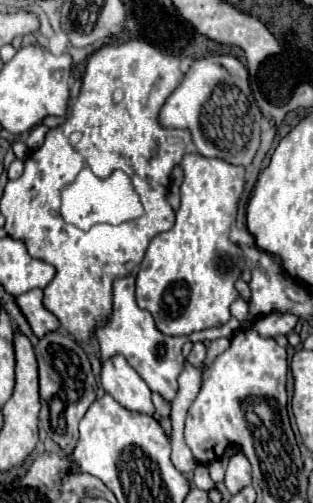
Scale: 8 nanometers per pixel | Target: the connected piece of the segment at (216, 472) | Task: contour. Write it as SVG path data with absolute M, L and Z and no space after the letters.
M222 456L210 464L210 477L215 483L223 482L228 456Z

